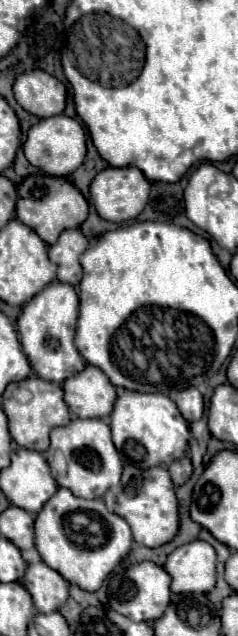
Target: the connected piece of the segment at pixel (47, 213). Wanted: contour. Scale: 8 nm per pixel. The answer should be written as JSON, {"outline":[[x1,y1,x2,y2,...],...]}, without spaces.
{"outline":[[36,173,26,177,18,185,16,219,28,225,32,231,36,231,36,235,48,245,54,245,64,229,80,227,86,217,88,217,88,203,68,179,44,177,44,173]]}

